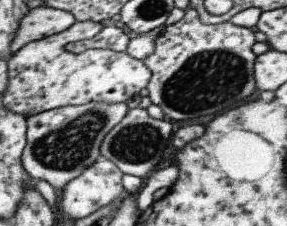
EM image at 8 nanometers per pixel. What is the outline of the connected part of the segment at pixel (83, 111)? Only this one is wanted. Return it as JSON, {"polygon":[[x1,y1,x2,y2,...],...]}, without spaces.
{"polygon":[[87,103,79,106,61,106,53,110,45,110,39,114,33,114,26,118,26,142,20,156,20,164,30,178,45,180,57,192,71,180,79,176,89,166,93,165,99,158,99,147,102,138,113,128,115,124,122,120,128,107,125,103,105,104]]}

